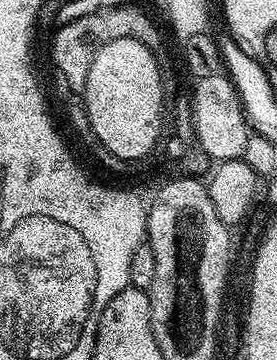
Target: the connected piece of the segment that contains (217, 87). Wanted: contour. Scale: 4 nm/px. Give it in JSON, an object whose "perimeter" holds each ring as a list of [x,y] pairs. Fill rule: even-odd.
{"perimeter":[[[221,72],[202,76],[196,83],[191,88],[192,116],[194,130],[203,150],[213,162],[242,159],[247,150],[247,138],[251,135],[251,125],[236,86],[228,75]]]}

